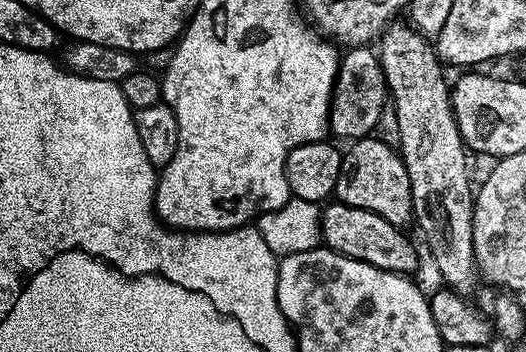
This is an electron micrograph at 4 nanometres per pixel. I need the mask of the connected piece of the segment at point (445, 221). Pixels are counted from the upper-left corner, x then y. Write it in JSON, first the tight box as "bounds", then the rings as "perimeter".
{"bounds":[377,20,481,295],"perimeter":[[[396,20],[379,35],[377,39],[377,61],[383,68],[387,81],[390,101],[397,116],[397,128],[394,133],[399,137],[397,149],[403,156],[403,163],[409,172],[411,185],[411,208],[414,225],[419,225],[423,238],[427,241],[427,250],[444,278],[446,285],[457,294],[470,295],[475,281],[480,281],[481,275],[475,264],[473,252],[473,208],[475,195],[471,174],[467,171],[469,151],[463,144],[463,138],[457,128],[455,113],[451,107],[451,86],[449,78],[443,75],[444,63],[435,52],[434,45],[414,26],[406,21]]]}

